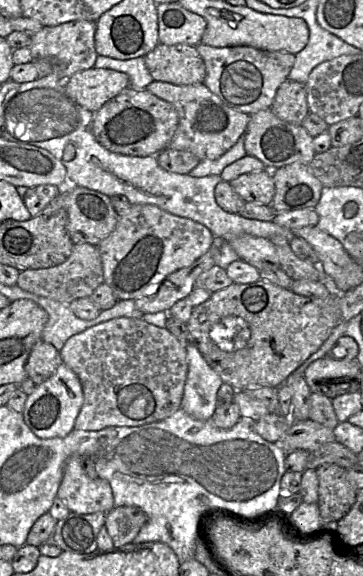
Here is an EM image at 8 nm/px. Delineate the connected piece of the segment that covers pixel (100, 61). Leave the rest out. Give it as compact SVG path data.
M98 55L94 68L107 68L126 73L130 78L130 87L134 89L146 89L154 80L147 69L144 57L118 60Z

